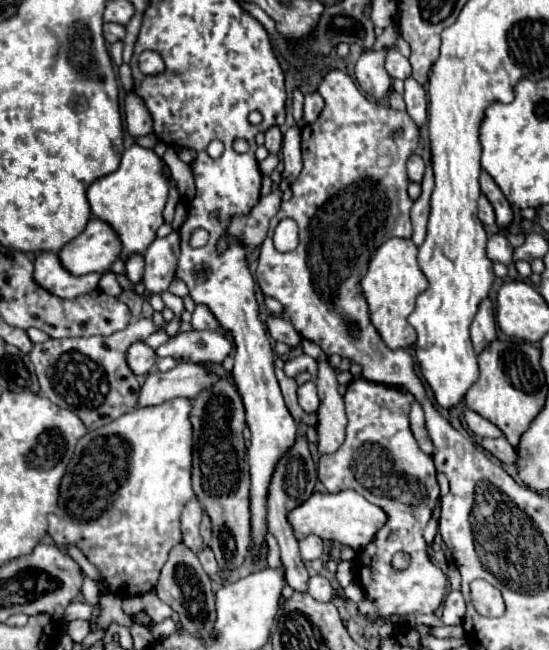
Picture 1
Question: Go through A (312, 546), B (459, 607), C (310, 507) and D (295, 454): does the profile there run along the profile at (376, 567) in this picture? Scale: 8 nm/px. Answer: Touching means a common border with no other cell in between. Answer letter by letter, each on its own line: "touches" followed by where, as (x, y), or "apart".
A: apart
B: touches (444, 599)
C: touches (371, 503)
D: touches (316, 472)

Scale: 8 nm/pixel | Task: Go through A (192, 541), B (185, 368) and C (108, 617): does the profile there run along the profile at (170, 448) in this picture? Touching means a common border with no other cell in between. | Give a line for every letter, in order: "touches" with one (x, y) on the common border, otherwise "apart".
A: touches (180, 519)
B: touches (163, 402)
C: touches (115, 592)

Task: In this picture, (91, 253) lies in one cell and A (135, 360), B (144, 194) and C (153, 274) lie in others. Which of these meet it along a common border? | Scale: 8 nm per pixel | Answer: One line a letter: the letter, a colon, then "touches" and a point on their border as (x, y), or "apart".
A: apart
B: touches (113, 231)
C: apart

